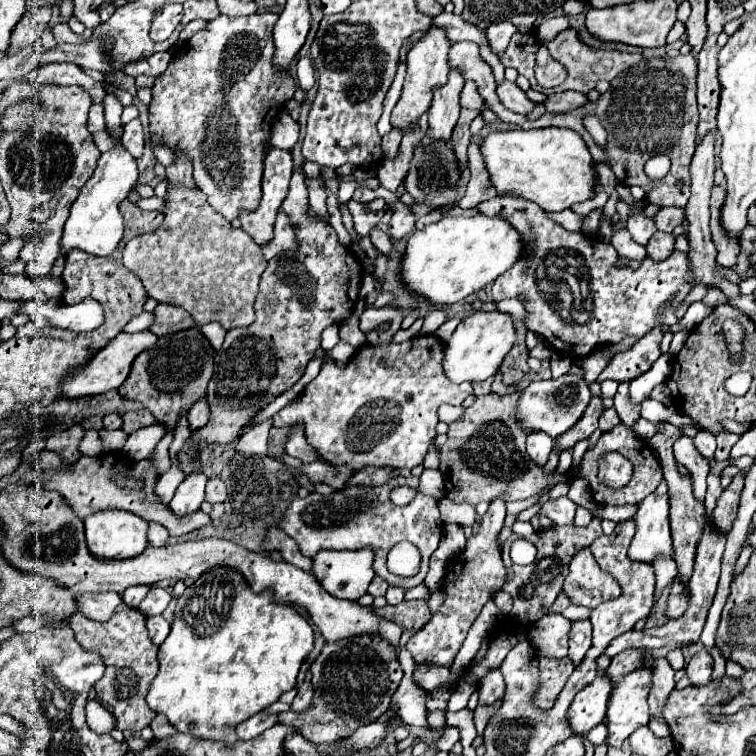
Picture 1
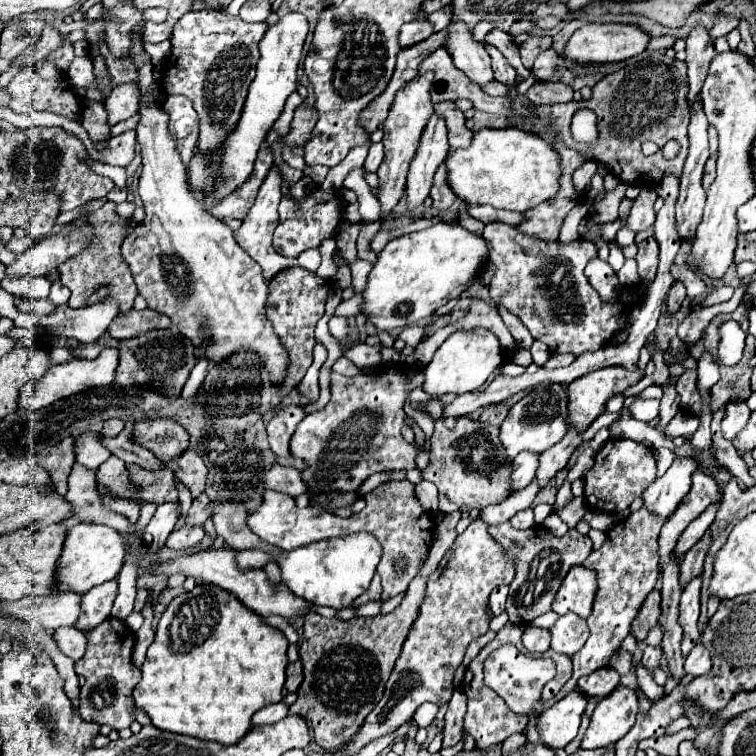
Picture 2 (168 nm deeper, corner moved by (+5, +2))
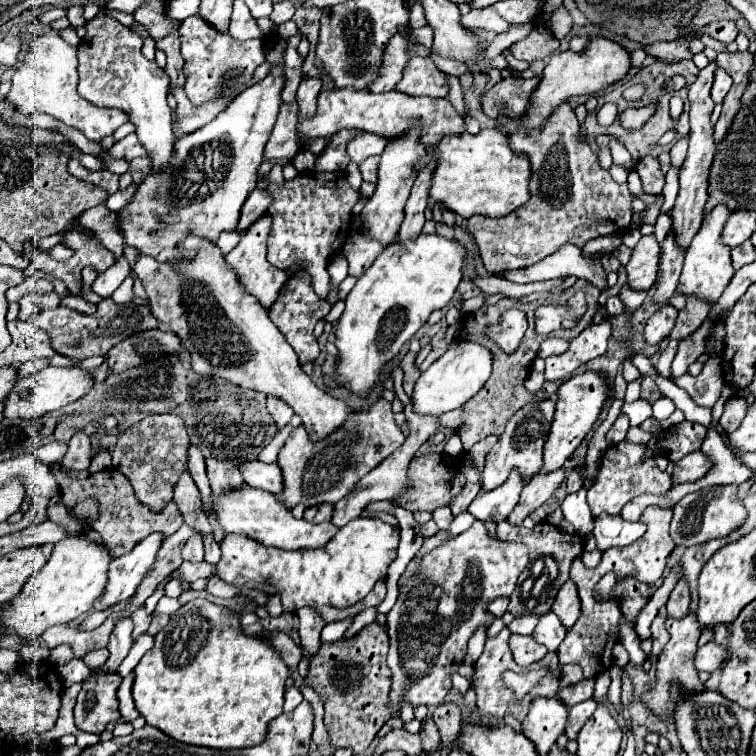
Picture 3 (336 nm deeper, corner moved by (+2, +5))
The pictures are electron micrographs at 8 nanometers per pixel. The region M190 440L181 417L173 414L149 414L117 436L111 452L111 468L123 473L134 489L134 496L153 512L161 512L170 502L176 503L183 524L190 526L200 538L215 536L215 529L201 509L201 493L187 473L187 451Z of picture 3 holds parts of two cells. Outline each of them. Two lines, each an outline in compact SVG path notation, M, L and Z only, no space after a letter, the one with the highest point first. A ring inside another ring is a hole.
M149 414L117 436L111 452L111 468L123 473L134 489L134 496L153 512L161 512L173 502L173 492L180 477L187 473L190 440L181 417L173 414Z
M189 473L183 474L174 487L173 502L178 506L183 524L190 526L195 534L200 534L200 538L205 538L206 535L214 537L215 529L212 529L202 512L201 493L194 482Z

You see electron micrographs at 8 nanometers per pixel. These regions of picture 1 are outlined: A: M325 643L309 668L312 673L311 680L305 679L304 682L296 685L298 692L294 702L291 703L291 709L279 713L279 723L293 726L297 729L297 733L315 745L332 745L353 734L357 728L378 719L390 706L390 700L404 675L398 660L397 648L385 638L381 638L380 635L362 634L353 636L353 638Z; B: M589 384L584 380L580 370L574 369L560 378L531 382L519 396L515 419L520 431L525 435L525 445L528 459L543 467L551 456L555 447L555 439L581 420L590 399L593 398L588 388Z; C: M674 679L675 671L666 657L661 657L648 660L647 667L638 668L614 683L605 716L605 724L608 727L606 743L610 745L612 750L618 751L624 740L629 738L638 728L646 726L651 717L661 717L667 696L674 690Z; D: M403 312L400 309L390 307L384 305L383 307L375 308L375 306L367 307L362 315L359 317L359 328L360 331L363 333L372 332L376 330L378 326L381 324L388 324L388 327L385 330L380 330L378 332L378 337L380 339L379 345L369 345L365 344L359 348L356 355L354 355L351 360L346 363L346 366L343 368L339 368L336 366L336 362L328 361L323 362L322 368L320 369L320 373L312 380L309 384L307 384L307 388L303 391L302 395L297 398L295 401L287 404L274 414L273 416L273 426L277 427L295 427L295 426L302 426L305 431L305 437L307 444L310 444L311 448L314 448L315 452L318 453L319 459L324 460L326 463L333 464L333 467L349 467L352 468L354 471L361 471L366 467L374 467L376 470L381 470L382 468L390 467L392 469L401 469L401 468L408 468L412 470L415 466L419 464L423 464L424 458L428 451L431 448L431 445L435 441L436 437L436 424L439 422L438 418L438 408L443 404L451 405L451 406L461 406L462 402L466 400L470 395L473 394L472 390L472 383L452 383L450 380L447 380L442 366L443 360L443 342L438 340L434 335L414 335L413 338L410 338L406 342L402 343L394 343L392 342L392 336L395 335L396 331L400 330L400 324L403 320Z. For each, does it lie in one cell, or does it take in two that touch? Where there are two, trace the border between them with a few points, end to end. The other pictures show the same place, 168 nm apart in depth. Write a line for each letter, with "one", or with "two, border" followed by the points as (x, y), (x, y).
A: two, border (310, 680), (312, 697), (309, 705), (300, 711), (290, 709)
B: two, border (526, 436), (532, 431), (541, 431), (554, 439)
C: two, border (648, 665), (650, 669), (650, 685), (646, 700), (651, 716)
D: one

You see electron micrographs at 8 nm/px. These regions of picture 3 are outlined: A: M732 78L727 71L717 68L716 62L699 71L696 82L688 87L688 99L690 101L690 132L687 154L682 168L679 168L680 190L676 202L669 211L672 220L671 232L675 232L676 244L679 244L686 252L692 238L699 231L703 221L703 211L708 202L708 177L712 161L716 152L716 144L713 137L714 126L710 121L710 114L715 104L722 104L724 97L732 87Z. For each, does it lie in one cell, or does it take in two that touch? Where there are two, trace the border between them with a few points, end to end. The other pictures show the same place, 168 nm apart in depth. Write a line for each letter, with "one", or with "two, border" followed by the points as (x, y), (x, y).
A: two, border (716, 67), (710, 88), (710, 98), (714, 104)

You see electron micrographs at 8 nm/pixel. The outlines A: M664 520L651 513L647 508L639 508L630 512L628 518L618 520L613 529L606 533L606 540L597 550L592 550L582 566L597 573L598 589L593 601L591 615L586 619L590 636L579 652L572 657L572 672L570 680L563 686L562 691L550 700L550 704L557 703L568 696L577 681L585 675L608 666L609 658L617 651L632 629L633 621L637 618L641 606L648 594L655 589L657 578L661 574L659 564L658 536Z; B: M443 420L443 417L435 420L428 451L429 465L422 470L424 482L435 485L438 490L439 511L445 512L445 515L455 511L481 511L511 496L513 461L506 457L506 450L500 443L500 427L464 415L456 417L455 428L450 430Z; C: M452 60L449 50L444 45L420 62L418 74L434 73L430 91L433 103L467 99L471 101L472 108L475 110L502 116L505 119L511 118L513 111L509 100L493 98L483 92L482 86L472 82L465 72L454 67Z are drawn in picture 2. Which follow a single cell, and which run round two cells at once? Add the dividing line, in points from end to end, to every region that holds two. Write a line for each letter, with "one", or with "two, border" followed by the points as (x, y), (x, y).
A: one
B: one
C: one

